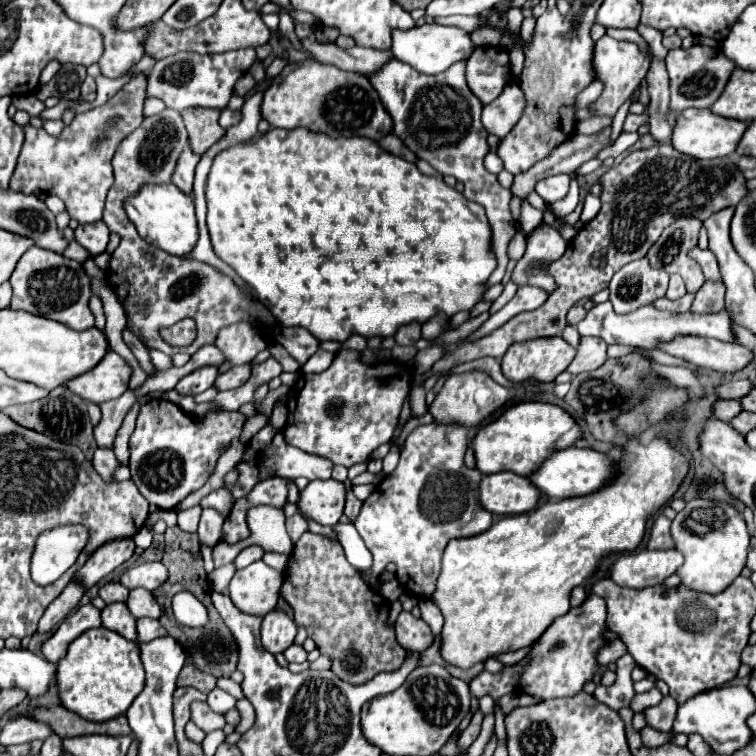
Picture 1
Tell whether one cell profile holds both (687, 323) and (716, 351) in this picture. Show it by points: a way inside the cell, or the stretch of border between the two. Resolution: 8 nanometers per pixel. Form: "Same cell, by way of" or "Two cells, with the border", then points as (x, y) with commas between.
Two cells, with the border (657, 348), (659, 341), (670, 341), (679, 335), (696, 335), (708, 338), (715, 338), (716, 340), (721, 340), (722, 342), (735, 343)

